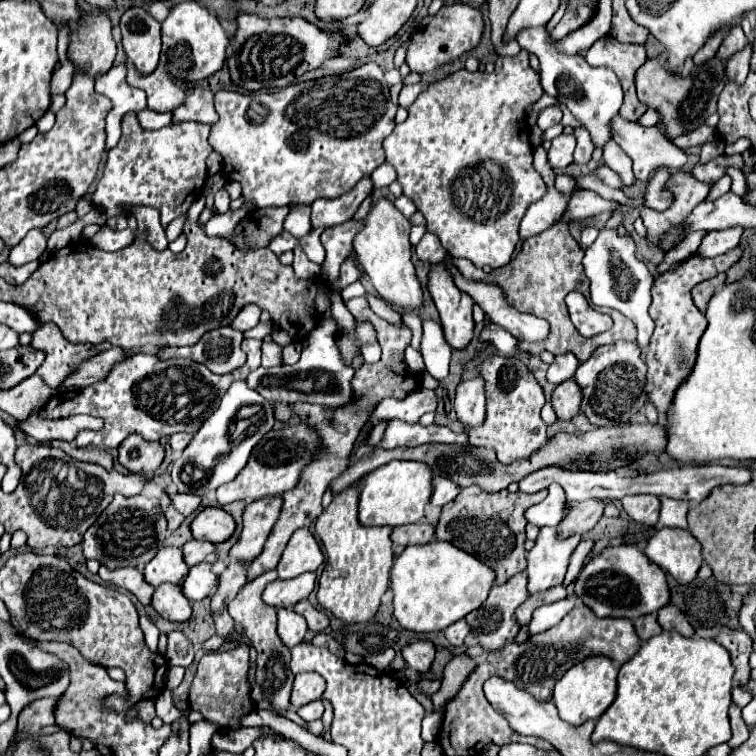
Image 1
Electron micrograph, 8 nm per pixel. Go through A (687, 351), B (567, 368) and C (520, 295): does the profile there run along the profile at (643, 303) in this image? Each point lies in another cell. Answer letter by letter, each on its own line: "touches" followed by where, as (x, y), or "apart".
A: touches (650, 314)
B: apart
C: touches (620, 313)

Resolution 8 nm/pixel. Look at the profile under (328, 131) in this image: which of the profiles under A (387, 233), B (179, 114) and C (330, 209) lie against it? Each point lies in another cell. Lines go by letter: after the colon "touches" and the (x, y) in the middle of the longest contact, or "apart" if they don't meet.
A: apart
B: touches (215, 110)
C: touches (343, 193)

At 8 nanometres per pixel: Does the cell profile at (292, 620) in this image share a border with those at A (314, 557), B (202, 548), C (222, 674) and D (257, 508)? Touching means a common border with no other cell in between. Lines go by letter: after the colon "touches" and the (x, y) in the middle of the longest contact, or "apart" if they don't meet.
A: apart
B: apart
C: apart
D: apart

